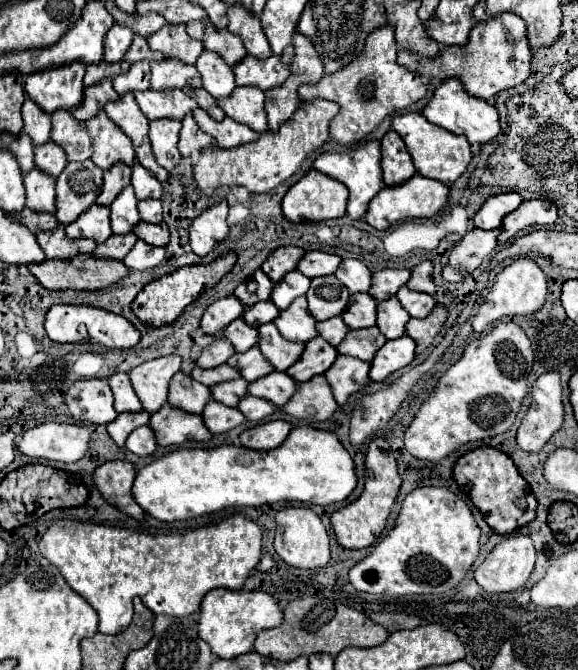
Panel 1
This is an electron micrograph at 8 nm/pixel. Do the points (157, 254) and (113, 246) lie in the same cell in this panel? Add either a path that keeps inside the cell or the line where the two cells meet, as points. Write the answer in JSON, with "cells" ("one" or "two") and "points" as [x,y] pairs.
{"cells":"two","points":[[123,261],[125,259],[125,256],[129,254],[131,248],[133,248],[135,242],[137,242],[138,239]]}

